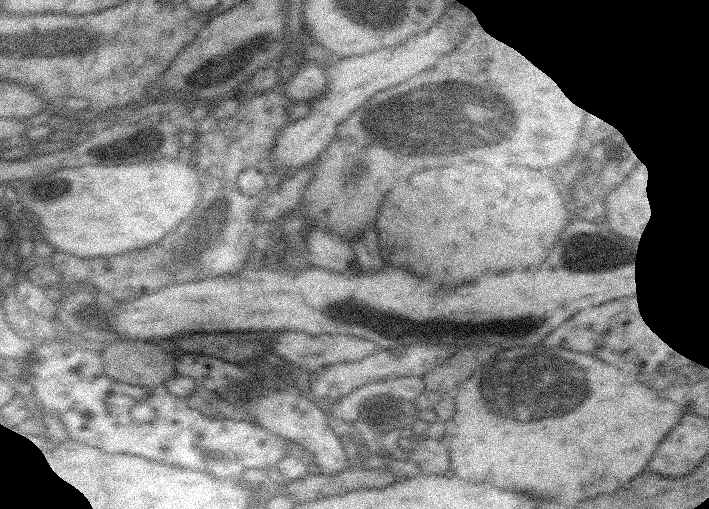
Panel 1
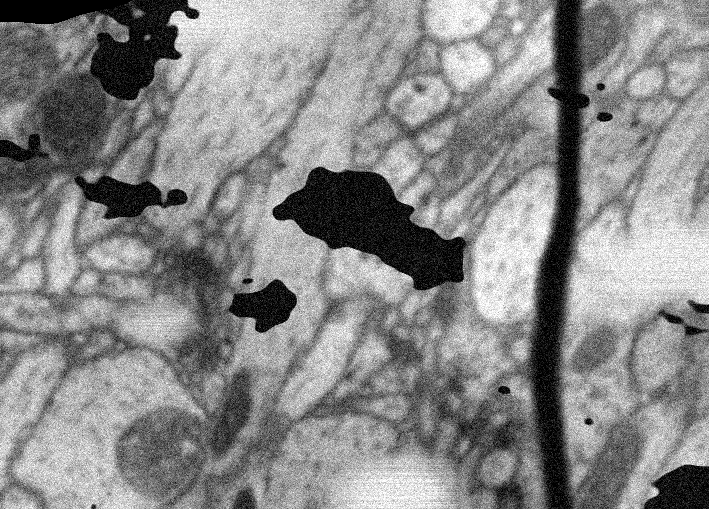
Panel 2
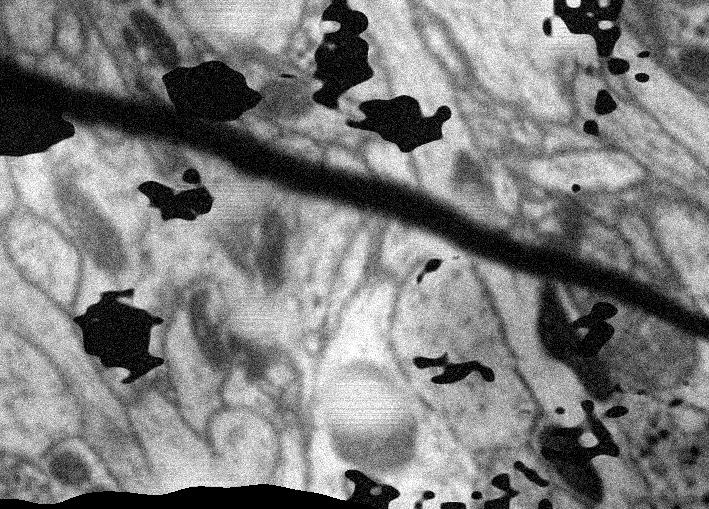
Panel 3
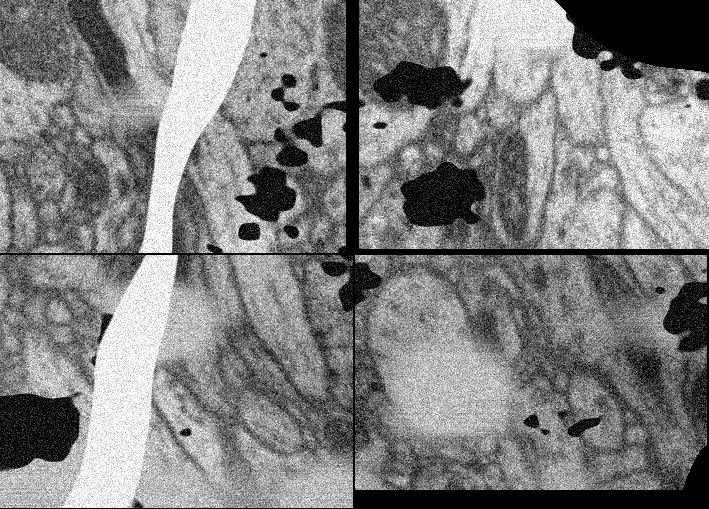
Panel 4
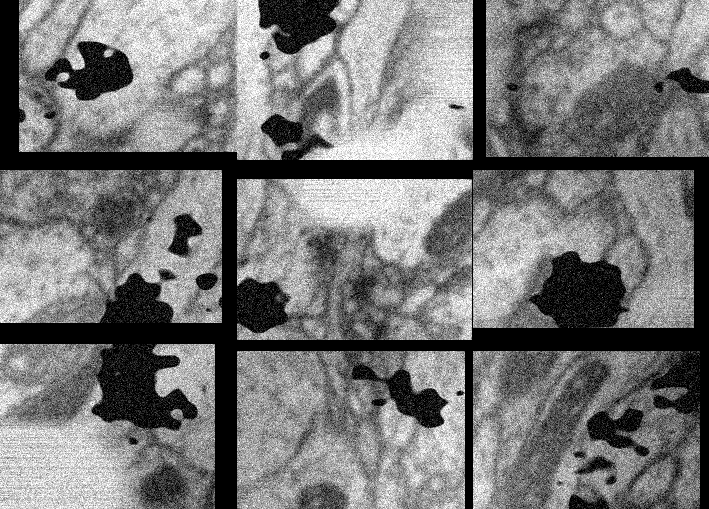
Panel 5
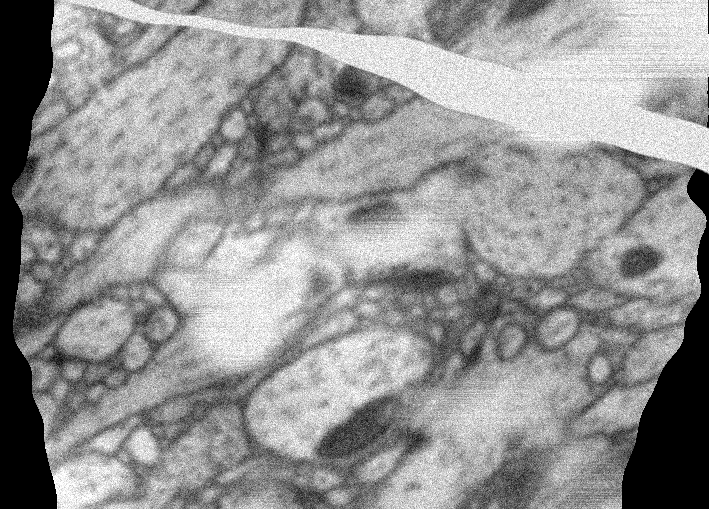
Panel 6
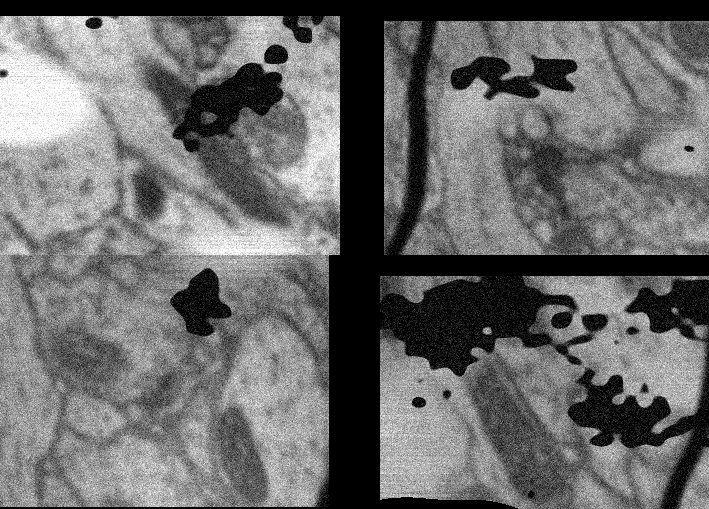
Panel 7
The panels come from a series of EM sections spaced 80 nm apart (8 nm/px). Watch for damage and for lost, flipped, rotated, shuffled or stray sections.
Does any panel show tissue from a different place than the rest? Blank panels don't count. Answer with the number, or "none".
none

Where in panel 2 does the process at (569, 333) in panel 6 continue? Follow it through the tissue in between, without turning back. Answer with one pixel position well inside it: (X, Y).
(498, 469)

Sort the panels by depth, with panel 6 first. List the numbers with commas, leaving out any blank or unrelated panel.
6, 5, 7, 2, 3, 4, 1

